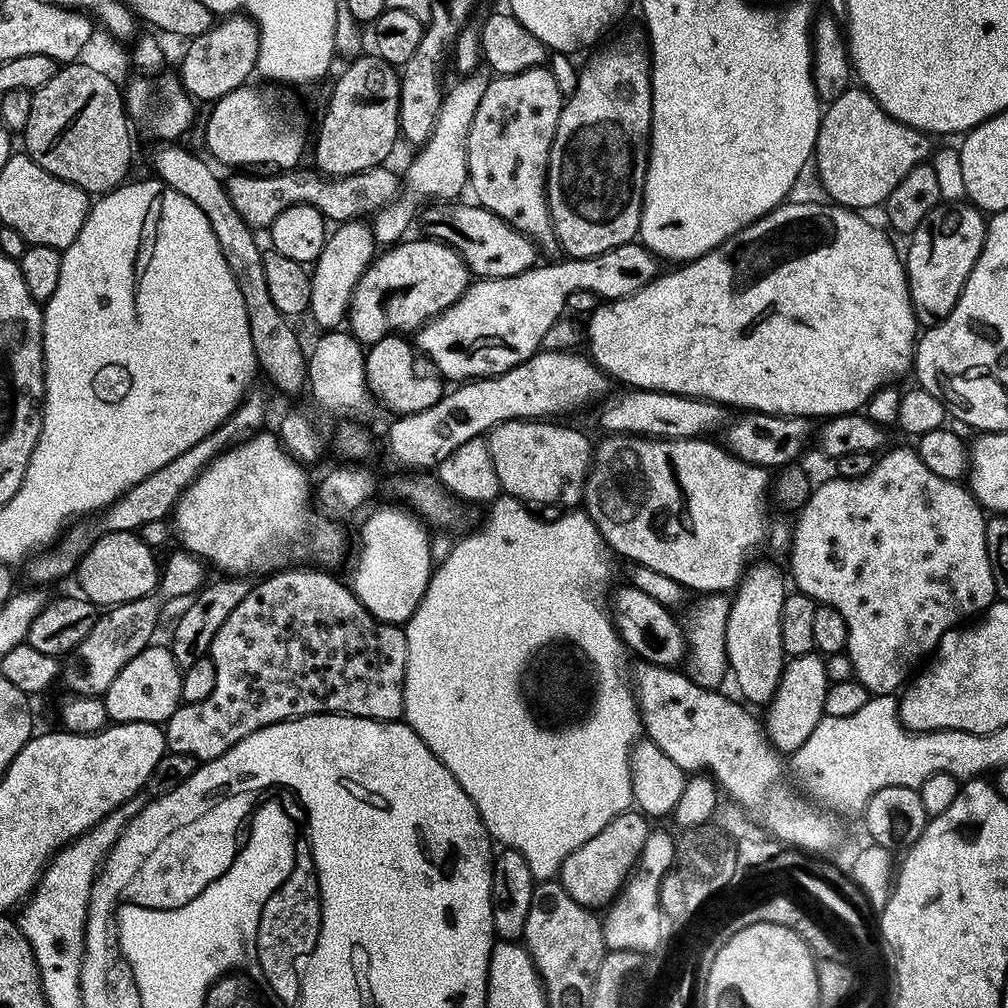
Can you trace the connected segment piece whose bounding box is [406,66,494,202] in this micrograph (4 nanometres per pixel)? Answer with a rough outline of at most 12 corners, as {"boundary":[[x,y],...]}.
{"boundary":[[487,67],[443,93],[406,192],[448,202],[468,184],[470,122]]}

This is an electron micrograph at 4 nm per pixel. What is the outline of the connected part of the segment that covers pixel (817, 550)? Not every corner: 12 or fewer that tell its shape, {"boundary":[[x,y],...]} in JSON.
{"boundary":[[919,451],[817,483],[791,583],[899,693],[997,599],[985,509]]}

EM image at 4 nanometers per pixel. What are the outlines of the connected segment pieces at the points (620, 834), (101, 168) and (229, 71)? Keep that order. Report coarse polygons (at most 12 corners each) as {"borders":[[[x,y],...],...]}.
{"borders":[[[639,811],[616,816],[568,853],[558,881],[600,910],[632,875],[650,831]],[[79,62],[32,92],[23,151],[89,194],[129,179],[117,81]],[[243,14],[213,23],[178,75],[215,102],[253,75],[260,32]]]}

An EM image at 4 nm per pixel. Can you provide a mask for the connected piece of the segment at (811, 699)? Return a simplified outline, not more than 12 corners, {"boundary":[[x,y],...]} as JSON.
{"boundary":[[823,655],[785,663],[762,727],[796,752],[824,716]]}

